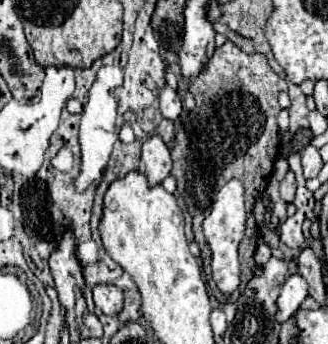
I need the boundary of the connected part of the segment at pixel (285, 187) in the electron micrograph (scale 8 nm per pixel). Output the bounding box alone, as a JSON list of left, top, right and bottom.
[279,171,297,203]

